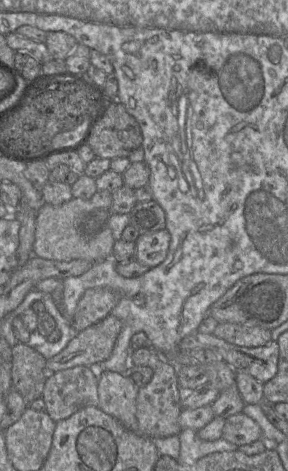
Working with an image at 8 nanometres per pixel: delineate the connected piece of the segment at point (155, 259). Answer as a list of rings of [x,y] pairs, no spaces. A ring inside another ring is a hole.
[[[167,229],[140,235],[136,241],[136,260],[149,268],[160,265],[167,257],[170,241]]]

